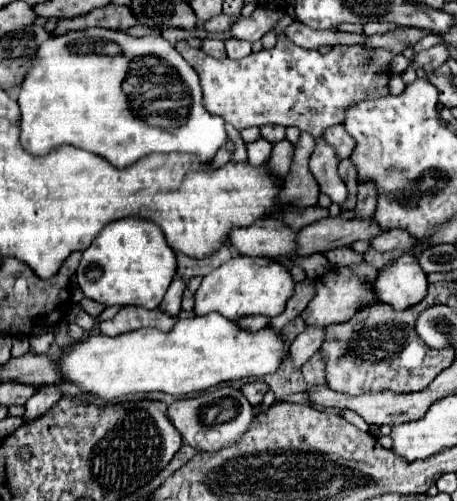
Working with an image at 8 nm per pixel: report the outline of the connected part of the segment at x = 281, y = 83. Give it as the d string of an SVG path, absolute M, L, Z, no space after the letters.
M282 33L278 35L278 43L274 49L262 49L260 53L252 53L240 61L212 59L202 49L190 47L186 41L178 41L176 49L196 69L196 73L200 77L202 93L204 93L204 107L208 109L208 113L222 117L226 123L232 123L238 131L252 127L252 125L262 127L262 125L268 124L298 127L300 131L308 131L316 139L316 145L318 145L318 157L310 157L310 171L316 177L320 191L326 193L332 199L332 203L336 203L340 207L346 203L348 189L336 173L338 159L336 159L332 147L322 141L322 133L328 127L342 123L344 109L350 107L352 103L364 101L364 99L380 99L380 97L388 95L388 77L390 77L388 63L394 57L394 53L384 51L384 49L366 49L364 45L336 45L336 47L332 47L330 53L322 55L316 49L304 49L304 47L294 45Z

